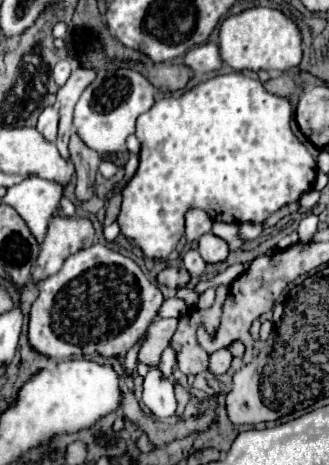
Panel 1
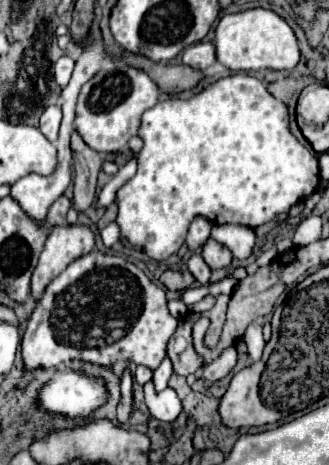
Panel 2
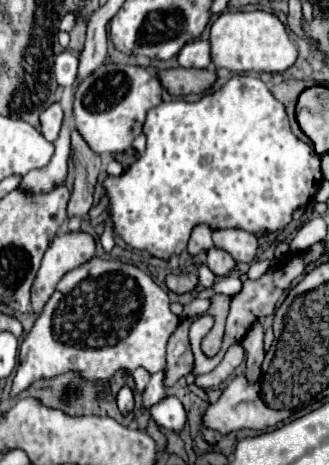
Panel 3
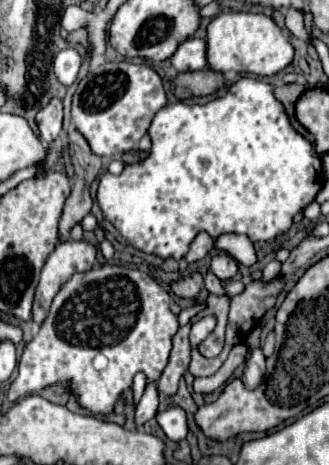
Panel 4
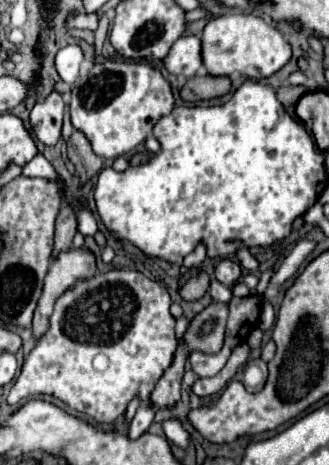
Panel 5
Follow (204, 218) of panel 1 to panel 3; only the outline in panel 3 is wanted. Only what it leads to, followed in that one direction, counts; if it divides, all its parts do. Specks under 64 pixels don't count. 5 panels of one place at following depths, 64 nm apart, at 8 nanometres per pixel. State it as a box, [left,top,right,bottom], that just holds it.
[188,224,212,256]

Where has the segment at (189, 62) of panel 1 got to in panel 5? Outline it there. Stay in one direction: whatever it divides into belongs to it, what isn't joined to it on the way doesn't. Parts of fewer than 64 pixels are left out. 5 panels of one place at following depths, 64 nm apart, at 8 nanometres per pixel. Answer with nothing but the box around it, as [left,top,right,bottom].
[164,36,202,78]

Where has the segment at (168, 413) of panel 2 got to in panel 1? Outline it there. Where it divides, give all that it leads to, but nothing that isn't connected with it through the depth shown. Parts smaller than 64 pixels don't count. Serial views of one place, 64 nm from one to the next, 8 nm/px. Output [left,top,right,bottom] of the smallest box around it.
[144,364,176,420]

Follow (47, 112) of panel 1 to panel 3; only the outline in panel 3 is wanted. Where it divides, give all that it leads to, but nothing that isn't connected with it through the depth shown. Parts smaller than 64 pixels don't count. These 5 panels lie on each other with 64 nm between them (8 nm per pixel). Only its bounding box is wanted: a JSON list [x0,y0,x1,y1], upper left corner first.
[40,104,62,142]

